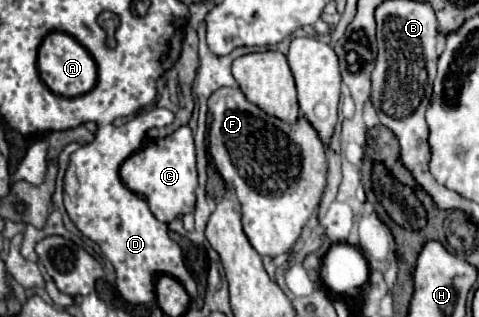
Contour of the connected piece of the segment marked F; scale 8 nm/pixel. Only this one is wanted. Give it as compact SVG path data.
M238 86L218 88L208 100L212 112L212 124L208 130L208 152L214 160L216 170L222 178L234 186L236 196L242 204L242 224L250 244L260 256L278 256L292 250L296 240L302 236L302 230L310 222L320 204L320 198L328 184L328 156L326 146L322 144L314 126L298 116L294 124L288 124L280 118L266 114L256 104L248 102L244 92Z

